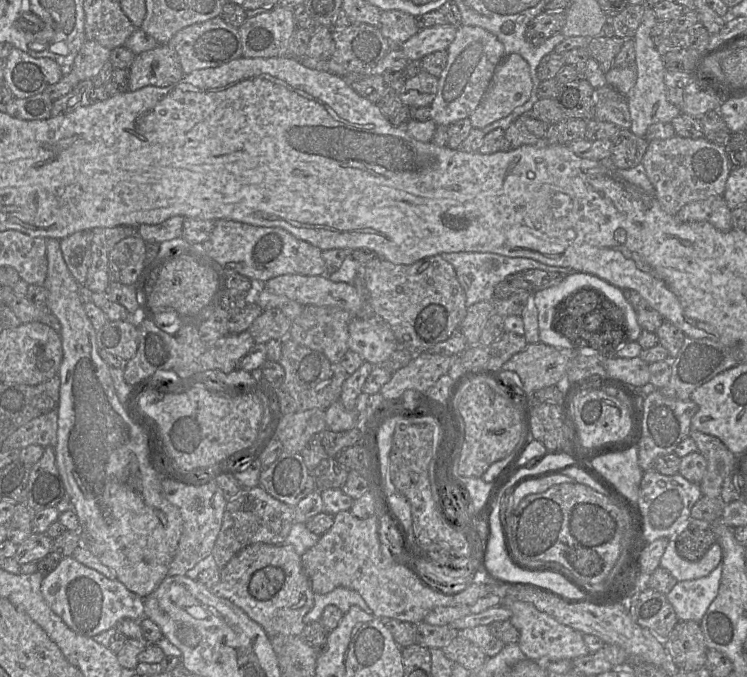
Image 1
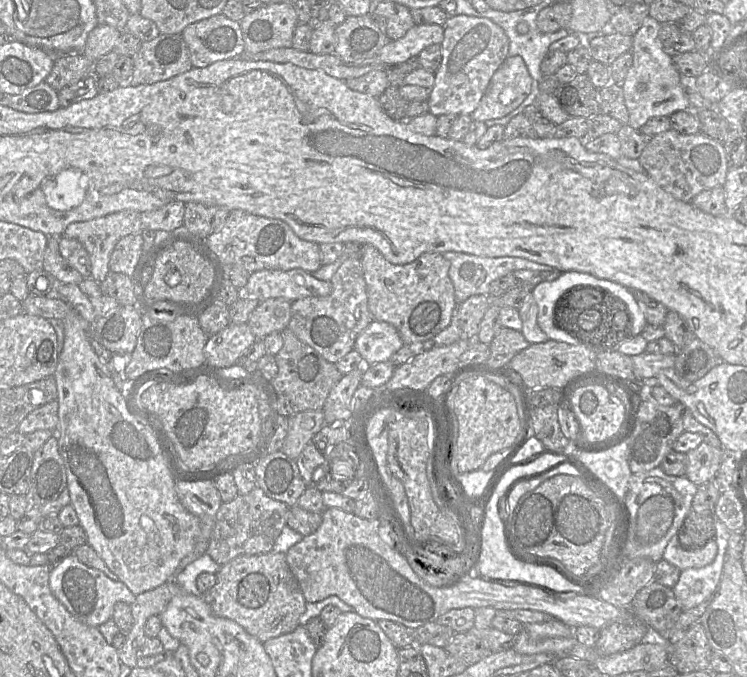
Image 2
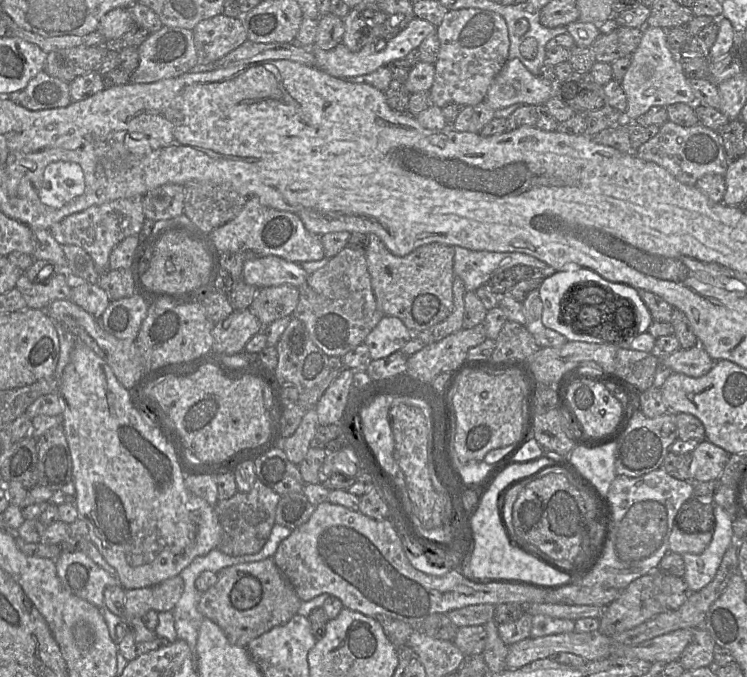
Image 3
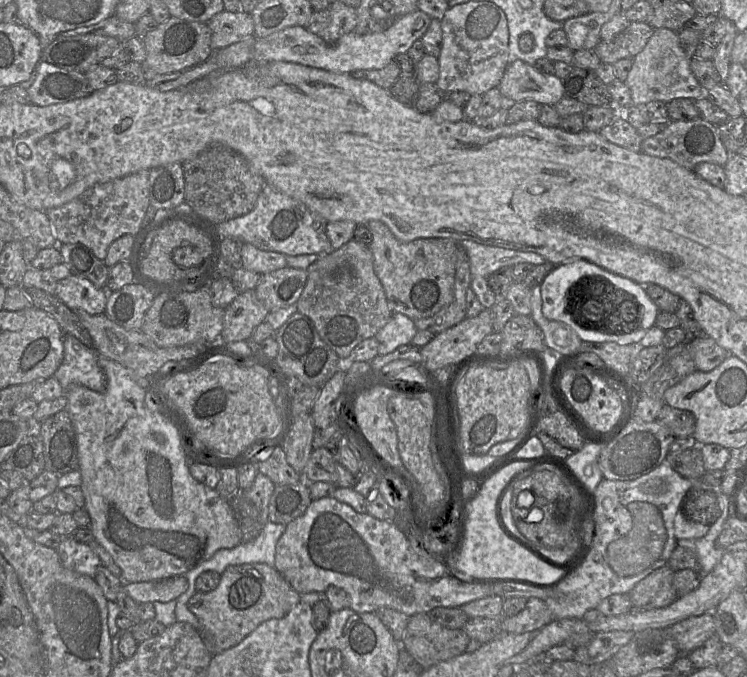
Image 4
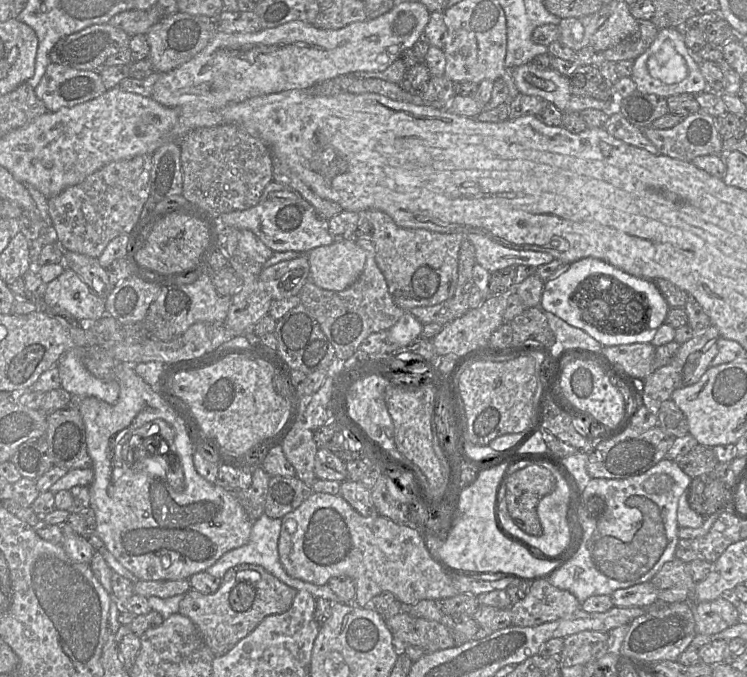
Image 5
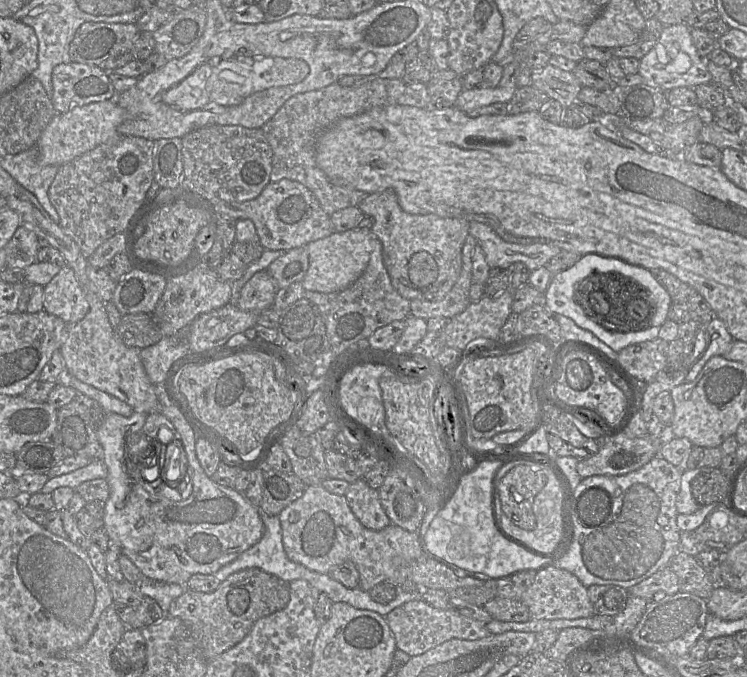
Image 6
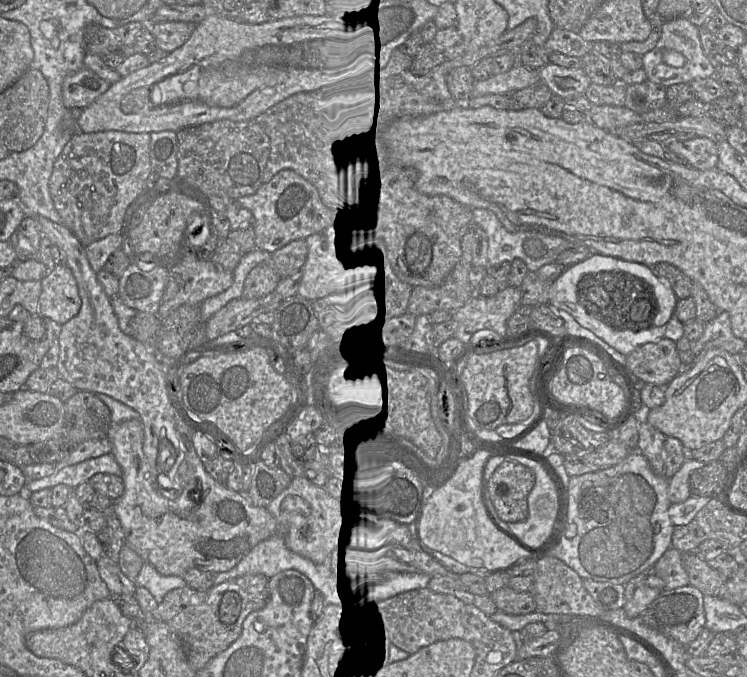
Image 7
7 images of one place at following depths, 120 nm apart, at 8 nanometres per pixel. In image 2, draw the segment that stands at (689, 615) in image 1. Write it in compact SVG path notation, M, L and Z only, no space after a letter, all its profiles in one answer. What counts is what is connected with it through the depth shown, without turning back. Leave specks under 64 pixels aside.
M716 519L715 541L718 547L714 561L702 568L689 568L681 571L677 584L672 589L683 610L694 608L710 600L717 591L726 560L730 532Z

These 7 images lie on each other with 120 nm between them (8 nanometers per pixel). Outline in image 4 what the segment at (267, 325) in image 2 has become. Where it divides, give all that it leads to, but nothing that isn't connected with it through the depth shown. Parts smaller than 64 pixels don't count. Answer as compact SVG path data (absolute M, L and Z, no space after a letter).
M286 266L261 275L255 288L268 312L296 304L307 281L307 271Z

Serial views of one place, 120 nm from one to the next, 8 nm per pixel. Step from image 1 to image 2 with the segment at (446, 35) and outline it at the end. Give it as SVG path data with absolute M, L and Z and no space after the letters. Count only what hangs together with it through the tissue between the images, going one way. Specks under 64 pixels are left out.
M415 24L398 40L388 42L380 49L377 57L384 65L402 64L418 56L426 47L439 44L444 38L444 29L437 24Z

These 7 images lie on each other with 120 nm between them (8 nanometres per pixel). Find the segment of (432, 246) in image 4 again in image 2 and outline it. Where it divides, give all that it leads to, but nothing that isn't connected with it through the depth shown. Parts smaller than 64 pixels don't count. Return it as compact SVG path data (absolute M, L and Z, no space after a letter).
M372 245L361 259L366 282L368 308L374 320L393 325L403 344L418 347L434 338L451 322L457 307L449 277L450 262L439 252L427 252L408 264L392 264Z

